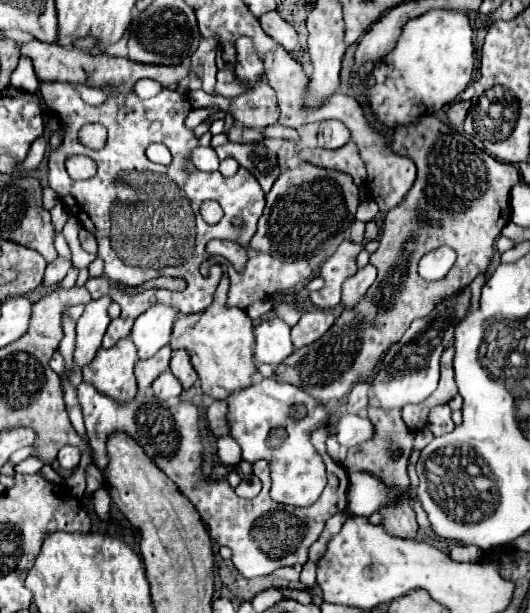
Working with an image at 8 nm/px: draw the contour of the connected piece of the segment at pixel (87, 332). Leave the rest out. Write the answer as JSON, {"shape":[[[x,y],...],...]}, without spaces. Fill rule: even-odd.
{"shape":[[[108,295],[90,301],[84,309],[84,315],[76,323],[76,351],[74,351],[74,365],[84,367],[94,359],[94,353],[98,351],[102,337],[106,333],[106,327],[110,323],[108,307],[112,299]]]}

